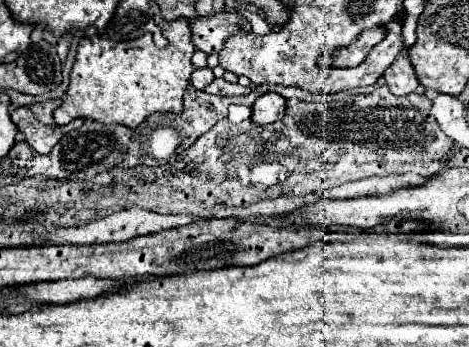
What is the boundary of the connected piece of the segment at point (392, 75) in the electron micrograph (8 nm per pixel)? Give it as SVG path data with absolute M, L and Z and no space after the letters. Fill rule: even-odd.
M395 63L391 65L391 71L385 71L383 77L393 95L409 95L419 87L415 71L395 71Z

